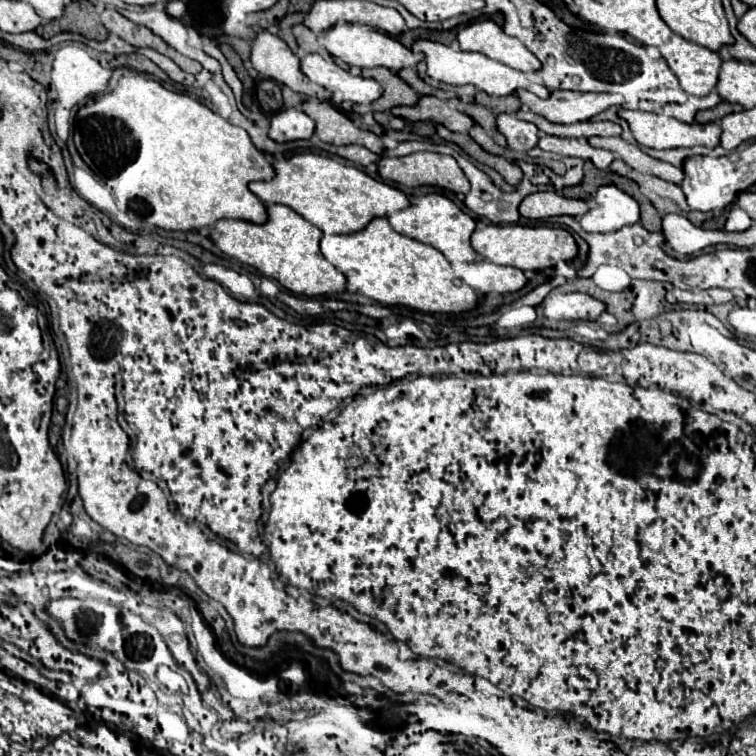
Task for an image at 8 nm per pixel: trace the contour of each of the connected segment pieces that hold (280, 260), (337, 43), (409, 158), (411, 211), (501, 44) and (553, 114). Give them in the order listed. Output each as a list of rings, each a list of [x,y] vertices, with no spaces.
[[[268,205],[266,211],[268,219],[260,225],[244,219],[220,219],[210,229],[210,239],[224,255],[256,267],[260,273],[276,279],[292,293],[322,297],[344,291],[346,277],[320,253],[322,231],[286,205]]]
[[[340,23],[334,29],[326,31],[322,37],[324,49],[332,55],[338,57],[340,61],[348,63],[348,65],[356,65],[356,67],[388,67],[392,71],[400,71],[404,67],[416,67],[424,55],[422,53],[414,53],[408,47],[404,47],[400,41],[388,37],[386,33],[378,31],[378,29],[364,29],[352,23]]]
[[[432,151],[410,153],[406,157],[382,157],[378,161],[378,173],[382,179],[400,183],[406,187],[434,185],[454,193],[468,193],[470,183],[464,171],[450,155],[440,155]]]
[[[440,193],[411,197],[411,203],[406,209],[390,213],[386,219],[388,219],[388,223],[392,225],[394,231],[398,231],[406,237],[418,239],[426,245],[432,245],[450,263],[454,263],[454,261],[470,263],[470,261],[476,259],[476,253],[470,247],[470,235],[476,229],[476,221],[470,215],[466,215],[464,211],[460,211],[448,197],[444,197]]]
[[[492,19],[476,21],[458,33],[464,51],[478,51],[490,59],[506,63],[512,69],[530,73],[542,69],[540,61],[524,47],[522,41],[506,35]]]
[[[520,89],[518,97],[522,105],[528,105],[536,115],[546,117],[552,123],[578,123],[588,121],[594,115],[606,111],[608,107],[621,107],[625,104],[625,92],[622,93],[583,93],[576,91],[552,91],[548,99],[540,99],[530,91]]]

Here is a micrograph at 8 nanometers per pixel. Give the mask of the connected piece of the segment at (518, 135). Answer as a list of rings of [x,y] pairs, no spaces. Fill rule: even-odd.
[[[498,115],[498,129],[508,139],[508,147],[514,151],[530,151],[538,145],[538,127],[528,121],[520,121],[516,115]]]

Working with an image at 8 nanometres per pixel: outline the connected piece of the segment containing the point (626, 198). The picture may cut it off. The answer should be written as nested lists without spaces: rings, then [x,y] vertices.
[[[602,185],[592,201],[592,209],[580,217],[580,225],[588,233],[614,233],[638,221],[638,203],[616,185]]]

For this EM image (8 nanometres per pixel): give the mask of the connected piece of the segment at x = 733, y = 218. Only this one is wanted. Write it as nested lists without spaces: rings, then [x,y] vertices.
[[[734,205],[726,219],[726,231],[746,231],[752,225],[752,219],[746,211],[742,211],[738,205]]]

